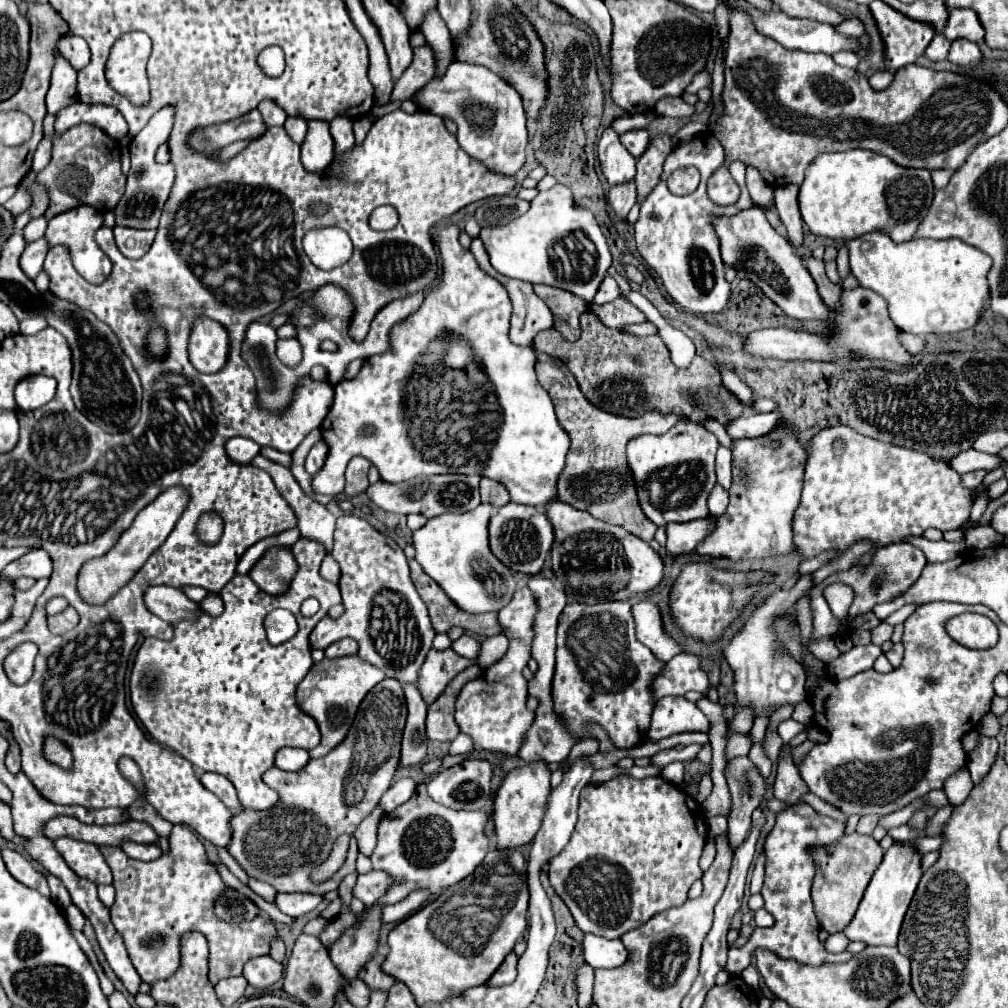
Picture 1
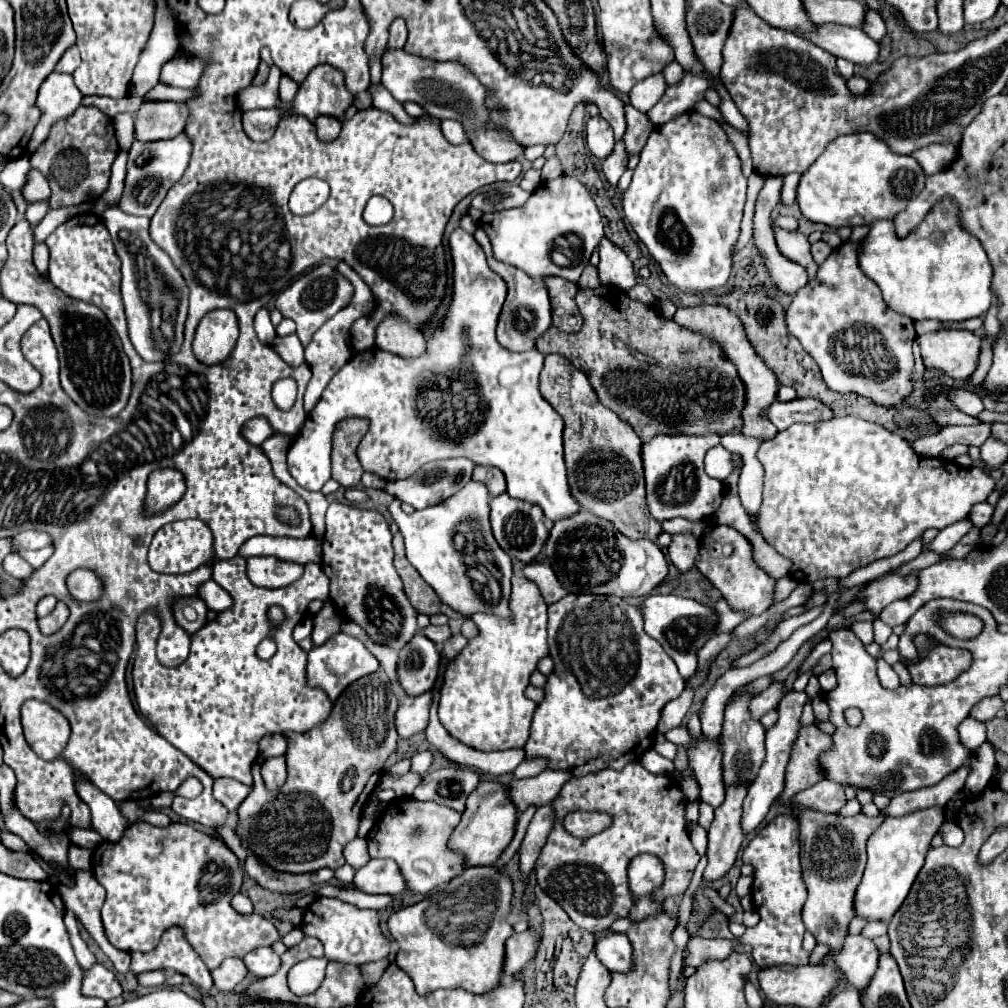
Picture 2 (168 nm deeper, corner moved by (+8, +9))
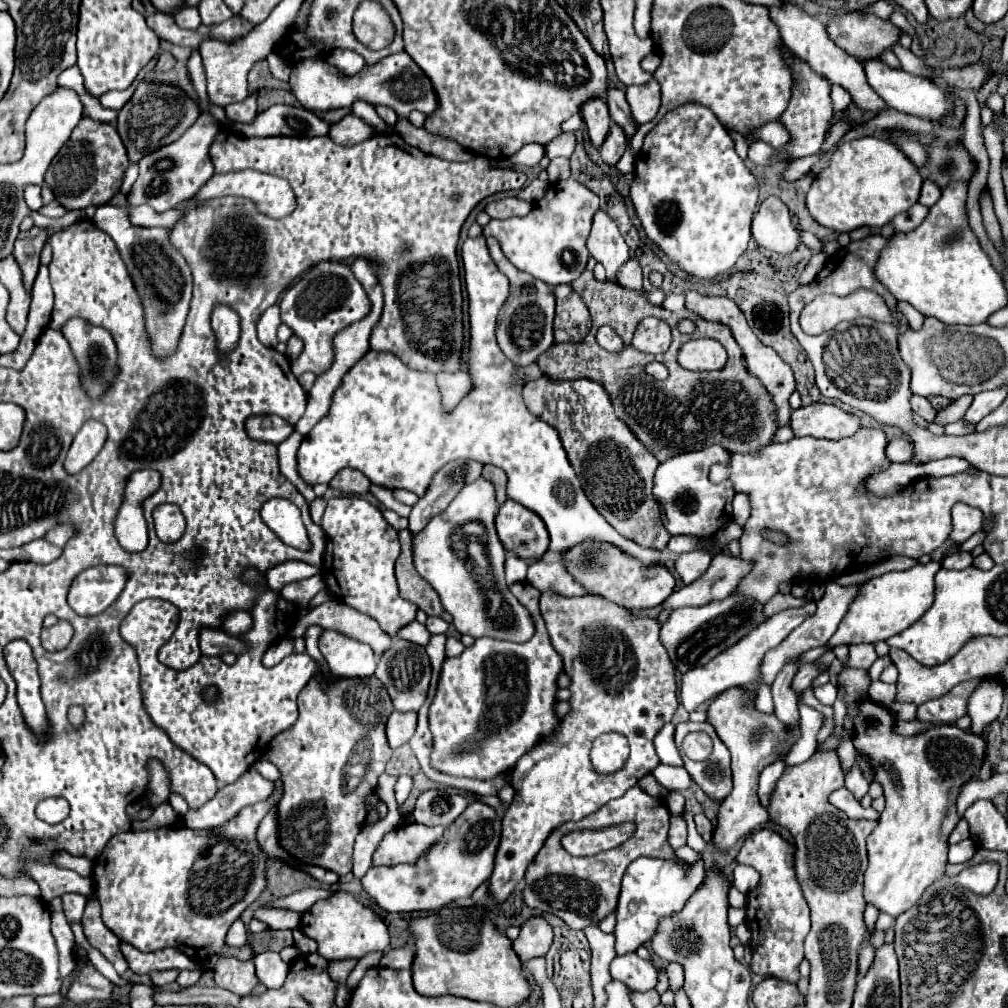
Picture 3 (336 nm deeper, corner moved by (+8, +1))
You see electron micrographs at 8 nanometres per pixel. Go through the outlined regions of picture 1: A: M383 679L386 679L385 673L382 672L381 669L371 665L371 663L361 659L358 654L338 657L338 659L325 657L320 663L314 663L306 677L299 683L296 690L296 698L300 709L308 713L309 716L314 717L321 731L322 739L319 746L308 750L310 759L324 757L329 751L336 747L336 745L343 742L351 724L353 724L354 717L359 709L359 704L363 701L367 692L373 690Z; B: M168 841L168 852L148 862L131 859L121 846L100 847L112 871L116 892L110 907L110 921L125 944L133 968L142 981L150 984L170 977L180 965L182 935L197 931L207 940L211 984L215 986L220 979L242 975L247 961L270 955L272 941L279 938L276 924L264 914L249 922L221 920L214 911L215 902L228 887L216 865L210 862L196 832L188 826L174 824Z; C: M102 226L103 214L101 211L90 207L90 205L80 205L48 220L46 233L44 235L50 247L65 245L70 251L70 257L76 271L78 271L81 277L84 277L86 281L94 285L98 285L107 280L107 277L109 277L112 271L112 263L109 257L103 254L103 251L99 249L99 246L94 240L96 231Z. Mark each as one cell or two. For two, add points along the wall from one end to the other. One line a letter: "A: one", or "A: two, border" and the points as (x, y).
A: one
B: one
C: one

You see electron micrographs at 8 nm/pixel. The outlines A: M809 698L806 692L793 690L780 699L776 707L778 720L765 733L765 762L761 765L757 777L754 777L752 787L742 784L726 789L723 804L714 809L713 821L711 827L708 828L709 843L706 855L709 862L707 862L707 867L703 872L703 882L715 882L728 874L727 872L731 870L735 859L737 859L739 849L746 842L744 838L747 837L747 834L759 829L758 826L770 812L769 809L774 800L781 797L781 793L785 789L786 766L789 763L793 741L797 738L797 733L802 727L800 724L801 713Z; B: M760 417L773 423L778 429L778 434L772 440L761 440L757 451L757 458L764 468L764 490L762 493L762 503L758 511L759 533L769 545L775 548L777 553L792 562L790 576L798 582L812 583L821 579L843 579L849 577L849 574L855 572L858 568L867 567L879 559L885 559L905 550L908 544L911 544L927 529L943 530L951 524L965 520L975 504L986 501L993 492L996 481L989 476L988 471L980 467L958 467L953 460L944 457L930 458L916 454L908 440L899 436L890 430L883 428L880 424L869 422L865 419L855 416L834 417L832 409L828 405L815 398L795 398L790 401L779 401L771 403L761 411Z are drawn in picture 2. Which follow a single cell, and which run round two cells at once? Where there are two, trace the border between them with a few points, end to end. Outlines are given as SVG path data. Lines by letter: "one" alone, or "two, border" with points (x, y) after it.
A: two, border (748, 787), (741, 804), (739, 820), (744, 837)
B: two, border (833, 417), (813, 422), (795, 422), (778, 431)

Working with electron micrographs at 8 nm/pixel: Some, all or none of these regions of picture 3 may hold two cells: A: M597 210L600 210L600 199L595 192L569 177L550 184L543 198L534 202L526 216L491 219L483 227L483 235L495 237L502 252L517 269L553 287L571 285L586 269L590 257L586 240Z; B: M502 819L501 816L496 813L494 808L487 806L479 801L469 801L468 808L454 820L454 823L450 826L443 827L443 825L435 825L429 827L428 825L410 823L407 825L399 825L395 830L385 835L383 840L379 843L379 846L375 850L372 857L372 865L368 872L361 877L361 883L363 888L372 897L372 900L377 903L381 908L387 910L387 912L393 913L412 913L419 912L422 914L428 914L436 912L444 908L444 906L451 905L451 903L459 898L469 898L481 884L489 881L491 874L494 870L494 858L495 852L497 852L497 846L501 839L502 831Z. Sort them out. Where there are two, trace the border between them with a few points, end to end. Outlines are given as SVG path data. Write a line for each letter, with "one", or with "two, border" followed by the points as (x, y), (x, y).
A: one
B: two, border (445, 827), (443, 834), (414, 862), (372, 865)

